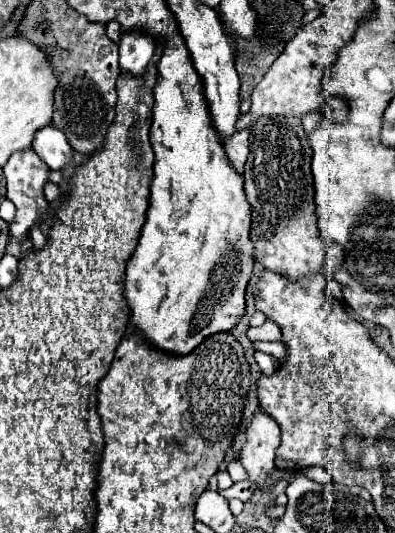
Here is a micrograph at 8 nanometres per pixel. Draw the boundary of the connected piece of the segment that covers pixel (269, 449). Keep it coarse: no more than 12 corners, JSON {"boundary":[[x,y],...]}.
{"boundary":[[257,406],[239,456],[257,490],[275,468],[281,430]]}

